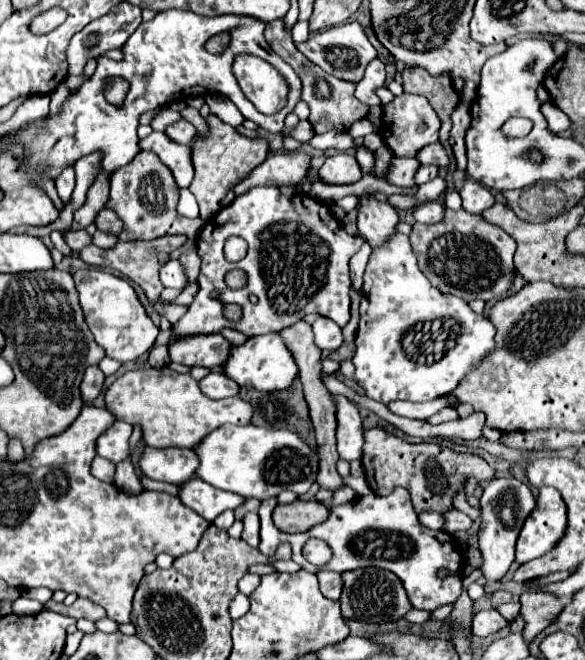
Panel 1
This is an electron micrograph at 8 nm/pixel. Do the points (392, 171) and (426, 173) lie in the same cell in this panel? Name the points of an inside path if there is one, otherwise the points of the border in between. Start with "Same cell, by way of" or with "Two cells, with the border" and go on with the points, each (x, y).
Two cells, with the border (415, 185), (414, 177), (416, 171), (420, 168), (420, 165)

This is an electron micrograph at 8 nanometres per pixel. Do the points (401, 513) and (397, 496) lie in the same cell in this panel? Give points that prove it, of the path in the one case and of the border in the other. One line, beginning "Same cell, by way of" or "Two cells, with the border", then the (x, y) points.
Same cell, by way of (398, 505)

